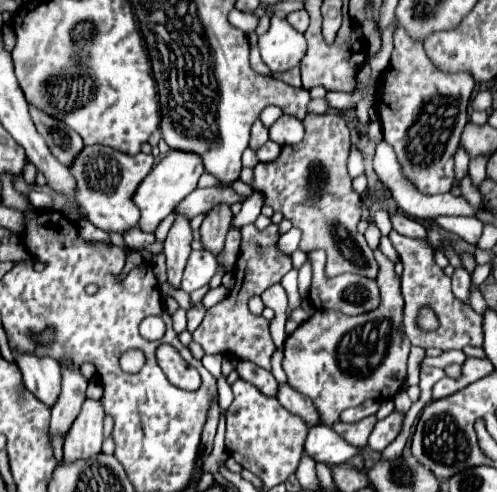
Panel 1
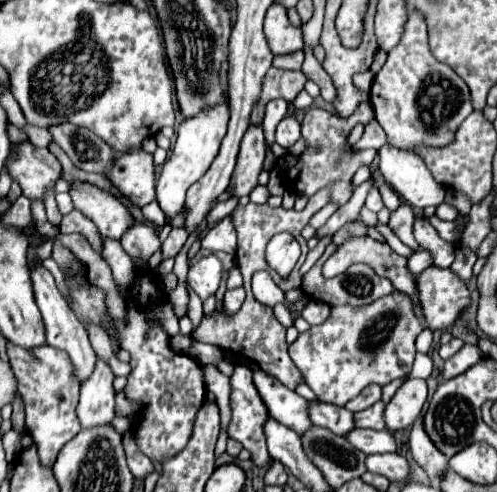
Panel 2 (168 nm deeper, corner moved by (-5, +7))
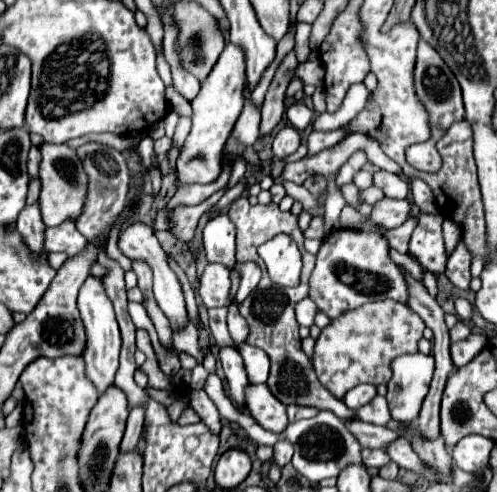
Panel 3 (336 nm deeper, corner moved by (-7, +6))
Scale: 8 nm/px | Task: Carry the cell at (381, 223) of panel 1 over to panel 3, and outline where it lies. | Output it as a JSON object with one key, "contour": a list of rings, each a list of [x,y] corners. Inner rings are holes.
{"contour":[[[379,170],[373,174],[373,182],[377,188],[381,188],[385,192],[387,198],[407,198],[409,194],[409,184],[405,182],[405,178]]]}

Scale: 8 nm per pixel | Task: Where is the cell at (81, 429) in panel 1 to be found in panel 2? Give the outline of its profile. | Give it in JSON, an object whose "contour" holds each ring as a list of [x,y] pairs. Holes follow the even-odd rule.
{"contour":[[[97,357],[93,373],[81,385],[81,399],[77,405],[77,415],[81,427],[107,425],[115,417],[115,389],[113,389],[111,367]]]}

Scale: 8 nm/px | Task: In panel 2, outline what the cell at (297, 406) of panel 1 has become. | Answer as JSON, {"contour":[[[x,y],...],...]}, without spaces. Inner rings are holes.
{"contour":[[[311,403],[309,417],[311,417],[313,425],[323,425],[337,435],[345,435],[355,427],[353,425],[353,413],[349,413],[345,407],[339,407],[339,405]]]}

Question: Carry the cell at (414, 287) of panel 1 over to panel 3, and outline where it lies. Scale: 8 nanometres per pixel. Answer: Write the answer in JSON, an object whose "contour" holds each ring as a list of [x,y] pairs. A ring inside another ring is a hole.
{"contour":[[[383,198],[373,206],[371,220],[385,228],[399,228],[411,216],[409,200],[391,200]]]}

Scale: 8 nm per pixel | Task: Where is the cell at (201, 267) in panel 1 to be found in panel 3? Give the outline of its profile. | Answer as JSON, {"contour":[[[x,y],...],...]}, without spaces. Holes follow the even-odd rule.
{"contour":[[[211,262],[199,278],[199,296],[207,308],[229,306],[227,292],[231,288],[231,270],[223,264]]]}

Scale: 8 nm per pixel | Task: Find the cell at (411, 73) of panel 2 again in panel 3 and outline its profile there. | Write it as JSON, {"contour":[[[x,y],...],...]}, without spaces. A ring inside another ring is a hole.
{"contour":[[[419,40],[417,46],[417,62],[415,62],[415,72],[413,72],[413,82],[415,82],[415,94],[421,100],[421,104],[427,110],[429,116],[429,128],[431,128],[431,140],[439,140],[453,122],[461,122],[465,118],[465,106],[463,106],[463,96],[459,82],[455,74],[445,66],[443,58],[425,42]]]}

